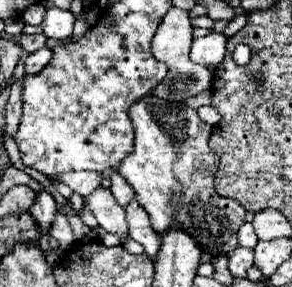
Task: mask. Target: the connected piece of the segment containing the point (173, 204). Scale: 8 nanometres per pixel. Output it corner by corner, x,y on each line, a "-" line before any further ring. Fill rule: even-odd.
159,97
137,101
129,115
135,127
135,151
119,165
119,173
149,213
151,227
159,235
173,225
181,227
209,257
231,255
239,247
237,231
247,211
235,199
221,197
213,189
219,159
207,145
211,125
201,121
197,109
191,109
185,101
171,103

